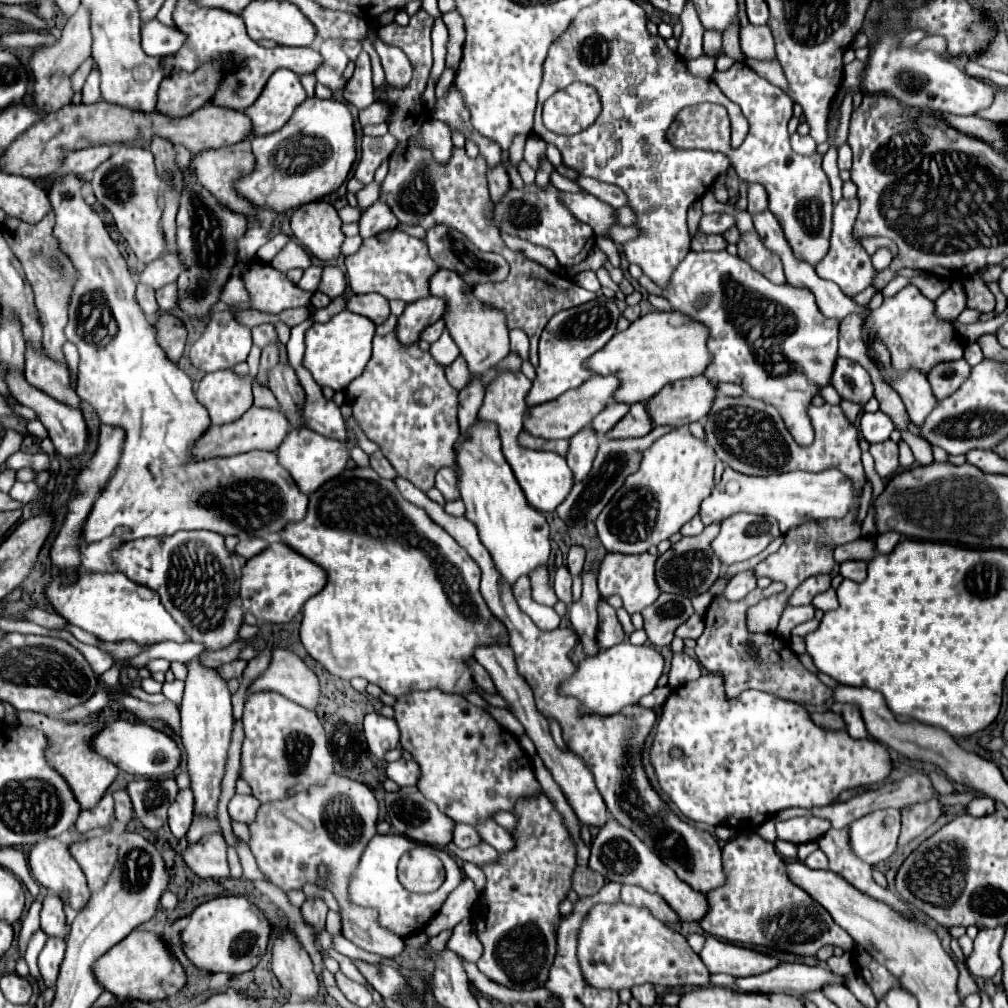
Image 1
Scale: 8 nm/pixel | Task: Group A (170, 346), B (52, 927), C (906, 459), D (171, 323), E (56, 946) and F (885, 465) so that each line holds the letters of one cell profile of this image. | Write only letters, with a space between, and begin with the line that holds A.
A D
B
C
E
F

